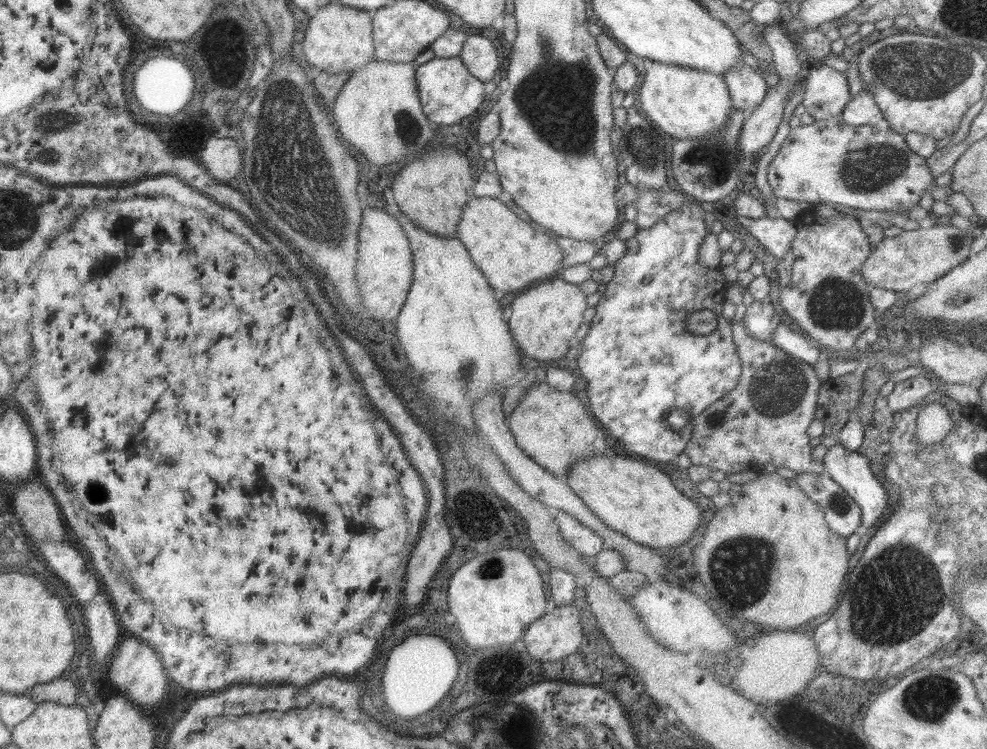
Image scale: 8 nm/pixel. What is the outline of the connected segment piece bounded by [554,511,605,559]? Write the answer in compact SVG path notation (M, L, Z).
M554 512L560 534L572 548L586 559L593 559L605 546L602 537L582 525L570 513Z

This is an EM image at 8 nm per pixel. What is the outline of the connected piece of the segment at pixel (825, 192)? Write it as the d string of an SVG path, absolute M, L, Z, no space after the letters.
M833 117L826 120L816 120L811 124L800 126L791 129L789 135L783 142L778 154L772 158L770 162L770 168L767 170L767 182L770 187L772 187L772 193L774 193L774 198L786 198L788 200L807 202L811 207L816 204L826 204L830 206L842 207L846 210L873 210L880 212L896 212L899 208L912 208L918 206L918 202L921 196L926 192L927 188L934 188L935 182L934 178L931 176L930 168L926 166L926 158L914 154L906 144L905 135L898 134L892 131L890 128L888 130L880 130L874 126L848 126L844 124L840 118Z

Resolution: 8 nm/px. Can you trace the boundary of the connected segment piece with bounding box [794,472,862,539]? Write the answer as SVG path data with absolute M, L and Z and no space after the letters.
M802 472L794 477L794 481L824 510L824 518L832 532L846 539L856 530L861 530L862 514L859 507L831 477L824 472Z

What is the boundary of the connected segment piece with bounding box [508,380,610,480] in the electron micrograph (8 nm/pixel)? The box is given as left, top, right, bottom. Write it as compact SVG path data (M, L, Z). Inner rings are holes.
M546 381L536 382L530 389L520 397L518 405L508 414L508 426L510 432L515 438L515 443L530 457L536 461L542 468L545 468L550 474L566 480L566 473L572 467L576 459L610 453L609 444L606 444L606 435L598 427L595 418L588 415L586 405L576 397L575 391L562 392L552 390Z

